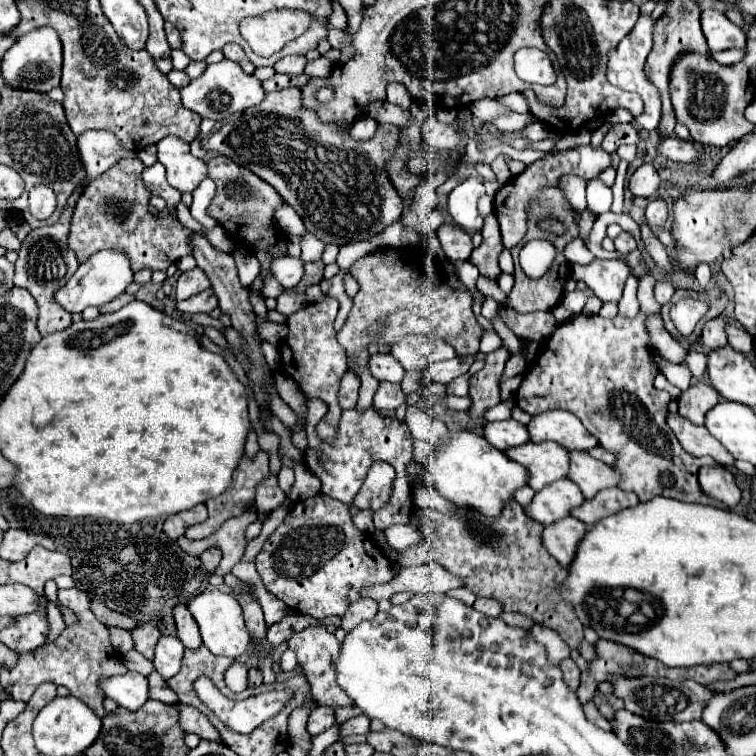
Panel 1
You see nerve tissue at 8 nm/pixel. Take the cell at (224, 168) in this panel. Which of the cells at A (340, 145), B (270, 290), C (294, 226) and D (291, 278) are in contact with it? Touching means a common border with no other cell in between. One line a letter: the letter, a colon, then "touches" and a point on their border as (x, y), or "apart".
A: touches (255, 174)
B: touches (264, 284)
C: touches (276, 221)
D: touches (272, 263)

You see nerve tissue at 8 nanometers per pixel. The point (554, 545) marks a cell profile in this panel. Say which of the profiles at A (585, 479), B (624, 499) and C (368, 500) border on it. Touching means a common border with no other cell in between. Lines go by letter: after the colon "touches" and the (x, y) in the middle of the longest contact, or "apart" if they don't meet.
A: apart
B: touches (580, 520)
C: apart

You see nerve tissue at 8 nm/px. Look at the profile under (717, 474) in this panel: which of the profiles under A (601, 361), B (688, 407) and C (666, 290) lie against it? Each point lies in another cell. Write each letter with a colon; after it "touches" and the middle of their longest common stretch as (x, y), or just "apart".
A: touches (706, 492)
B: apart
C: apart

